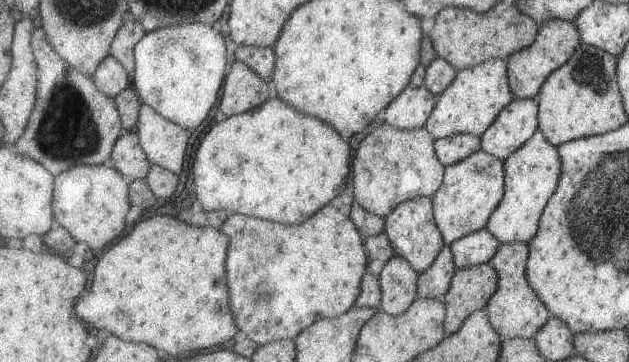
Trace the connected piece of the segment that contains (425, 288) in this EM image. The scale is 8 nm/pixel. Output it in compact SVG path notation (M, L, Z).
M446 244L433 266L430 266L424 273L420 273L418 278L419 296L442 300L449 292L457 271L453 249Z

